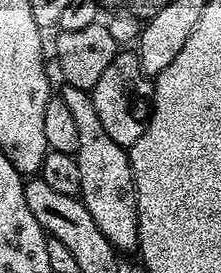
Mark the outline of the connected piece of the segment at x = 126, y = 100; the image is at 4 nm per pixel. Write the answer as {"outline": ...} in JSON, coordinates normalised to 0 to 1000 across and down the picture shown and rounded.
{"outline":[[[543,183],[529,187],[516,227],[480,242],[462,286],[443,286],[443,300],[416,322],[425,403],[462,443],[480,491],[498,491],[498,505],[516,505],[534,535],[584,546],[606,535],[606,520],[624,520],[624,505],[643,505],[688,414],[692,319],[692,282],[652,267],[611,187]]]}

